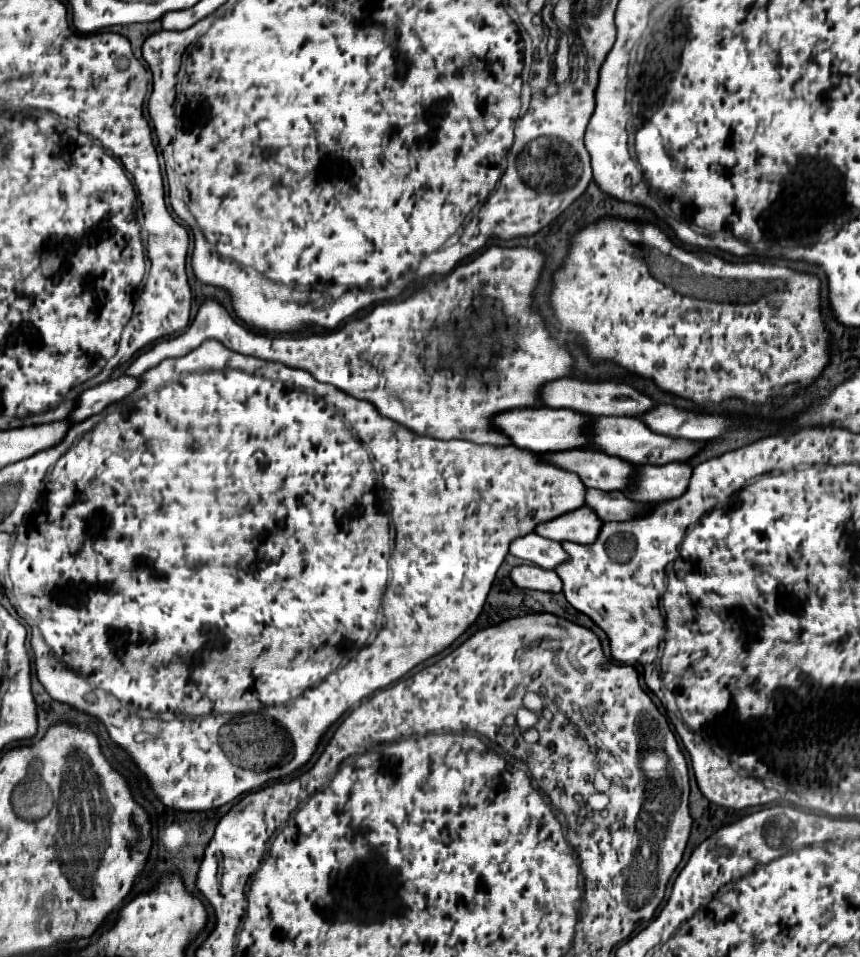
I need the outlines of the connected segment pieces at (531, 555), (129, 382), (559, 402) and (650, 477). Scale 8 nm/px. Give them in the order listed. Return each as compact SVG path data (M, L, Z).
M528 533L526 537L518 537L516 541L512 541L510 553L514 557L530 561L546 571L554 571L558 565L568 561L568 555L560 543L544 539L536 533Z
M118 377L118 379L110 379L106 383L100 383L92 389L82 391L80 397L76 399L76 407L68 415L68 421L82 423L84 419L100 413L110 403L116 403L124 399L126 395L130 395L138 385L140 381L134 377Z
M558 379L548 383L542 389L542 401L546 407L570 407L570 409L578 409L580 413L592 415L592 417L636 417L642 419L652 407L654 401L636 391L634 387L626 385L626 383L618 383L618 381L584 381L584 379Z
M668 463L668 465L642 465L634 485L624 491L634 501L662 503L680 497L690 483L692 465L690 463Z

